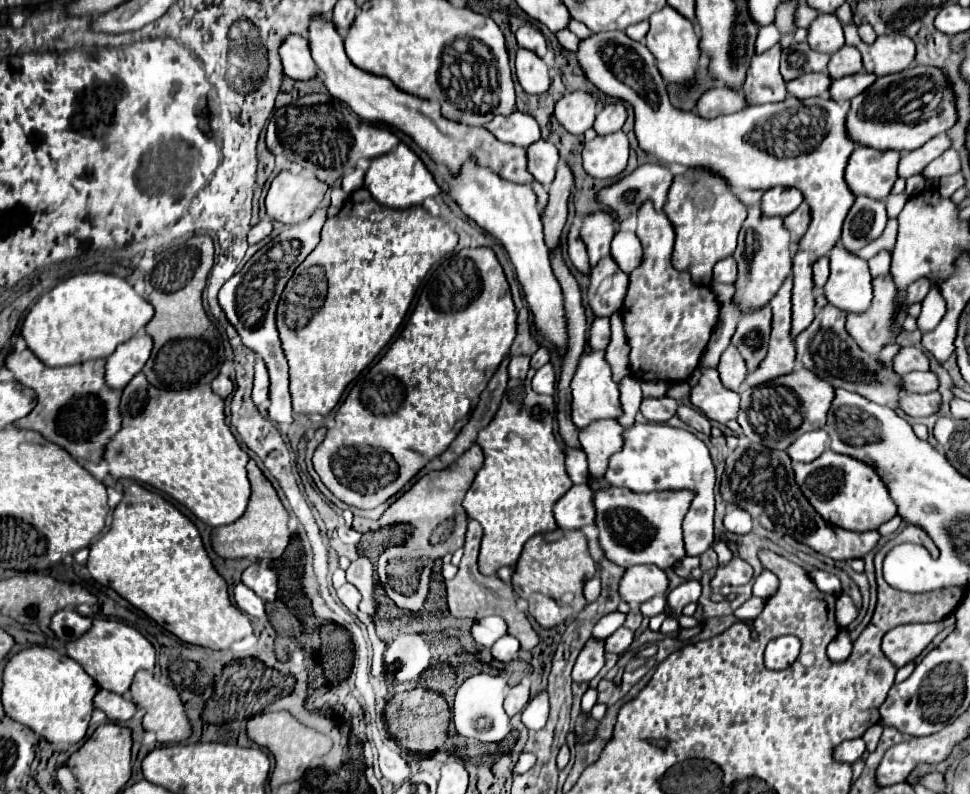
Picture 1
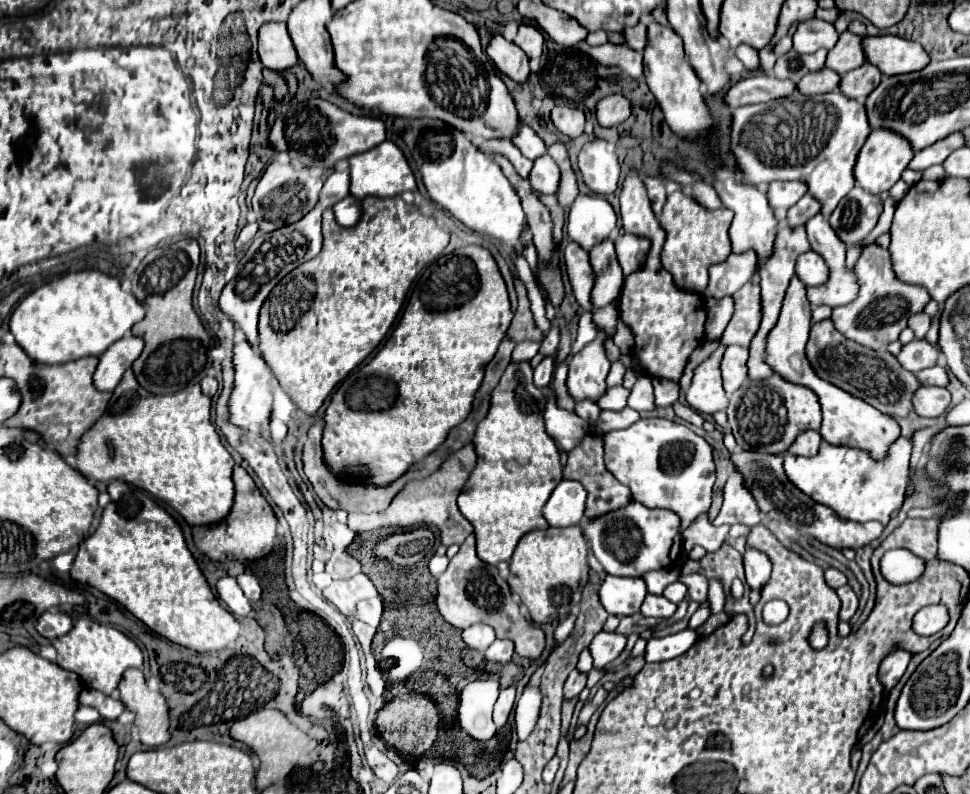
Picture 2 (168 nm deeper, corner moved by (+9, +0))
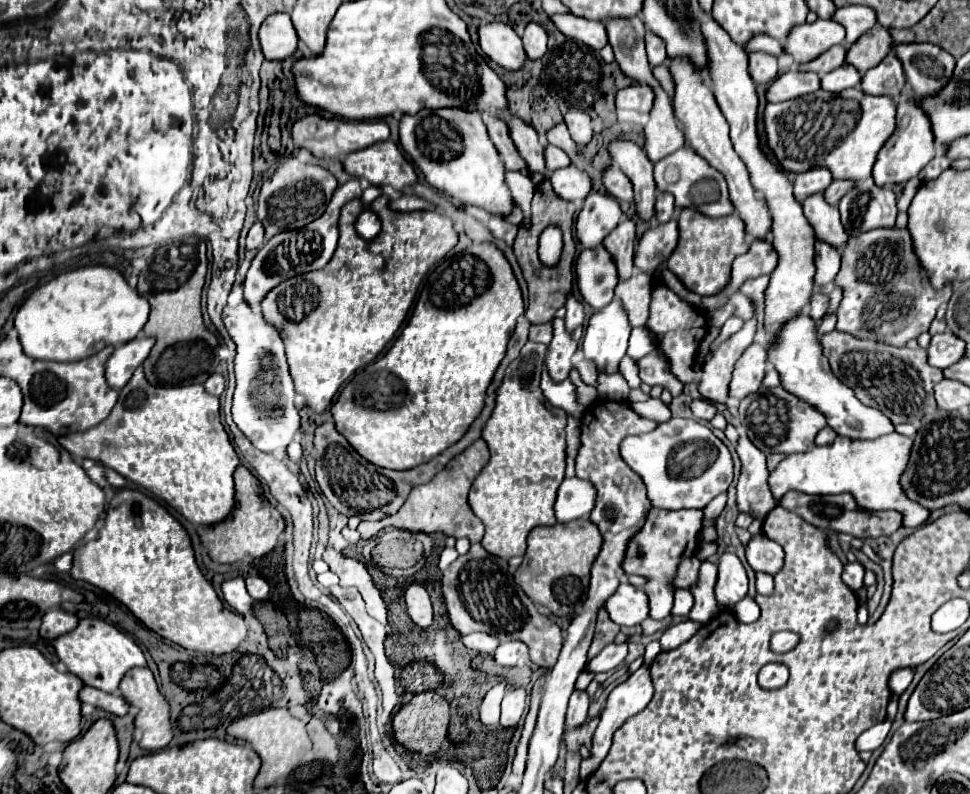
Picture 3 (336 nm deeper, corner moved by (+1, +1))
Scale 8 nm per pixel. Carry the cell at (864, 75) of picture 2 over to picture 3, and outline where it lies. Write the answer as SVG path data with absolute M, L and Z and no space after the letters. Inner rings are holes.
M888 53L880 61L880 65L872 67L870 71L866 71L862 75L860 91L868 93L868 95L896 97L896 95L900 95L904 83L906 83L906 79L904 79L904 71L902 71L900 61L892 53Z

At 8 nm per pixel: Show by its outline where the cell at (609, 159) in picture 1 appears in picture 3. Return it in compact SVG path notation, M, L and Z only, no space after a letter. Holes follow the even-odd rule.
M608 165L602 171L602 183L606 187L606 191L616 197L618 201L628 201L632 203L632 183L630 179L618 169L618 165Z

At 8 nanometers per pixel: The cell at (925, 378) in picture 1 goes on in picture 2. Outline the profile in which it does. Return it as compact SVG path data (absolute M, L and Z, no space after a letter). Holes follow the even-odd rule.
M942 366L924 368L918 372L918 378L922 380L922 384L932 384L932 386L948 386L950 384L950 376Z

